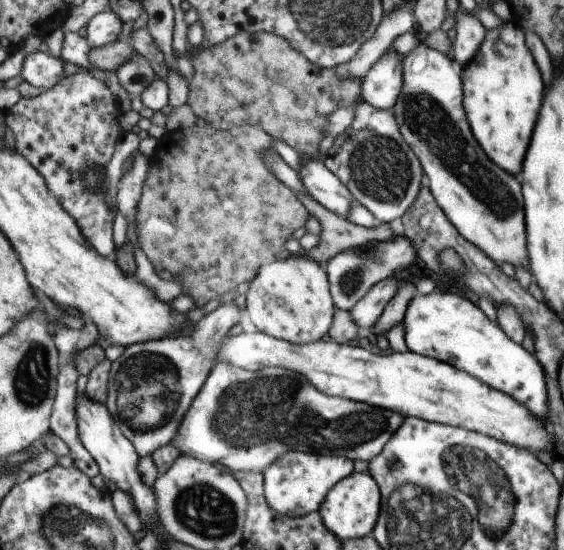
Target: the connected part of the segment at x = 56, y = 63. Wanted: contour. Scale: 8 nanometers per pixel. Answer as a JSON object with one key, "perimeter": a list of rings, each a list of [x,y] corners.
{"perimeter":[[[37,51],[26,56],[21,76],[34,87],[43,91],[55,88],[66,74],[66,62],[60,58],[54,58],[48,52]]]}

